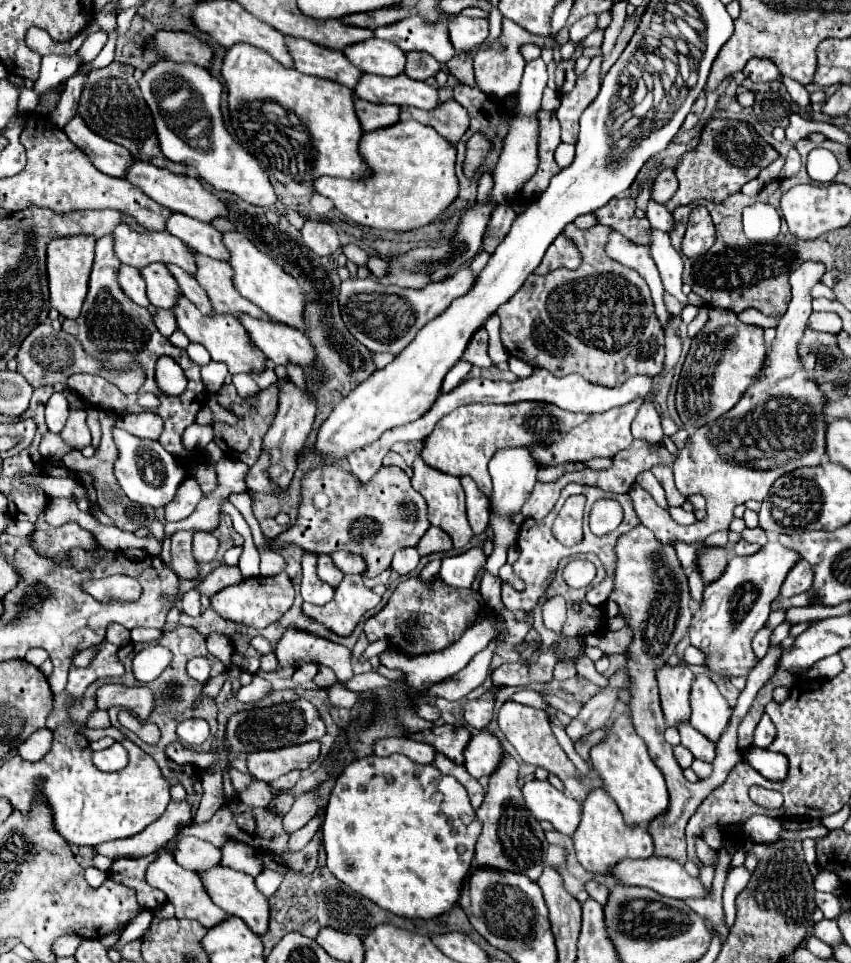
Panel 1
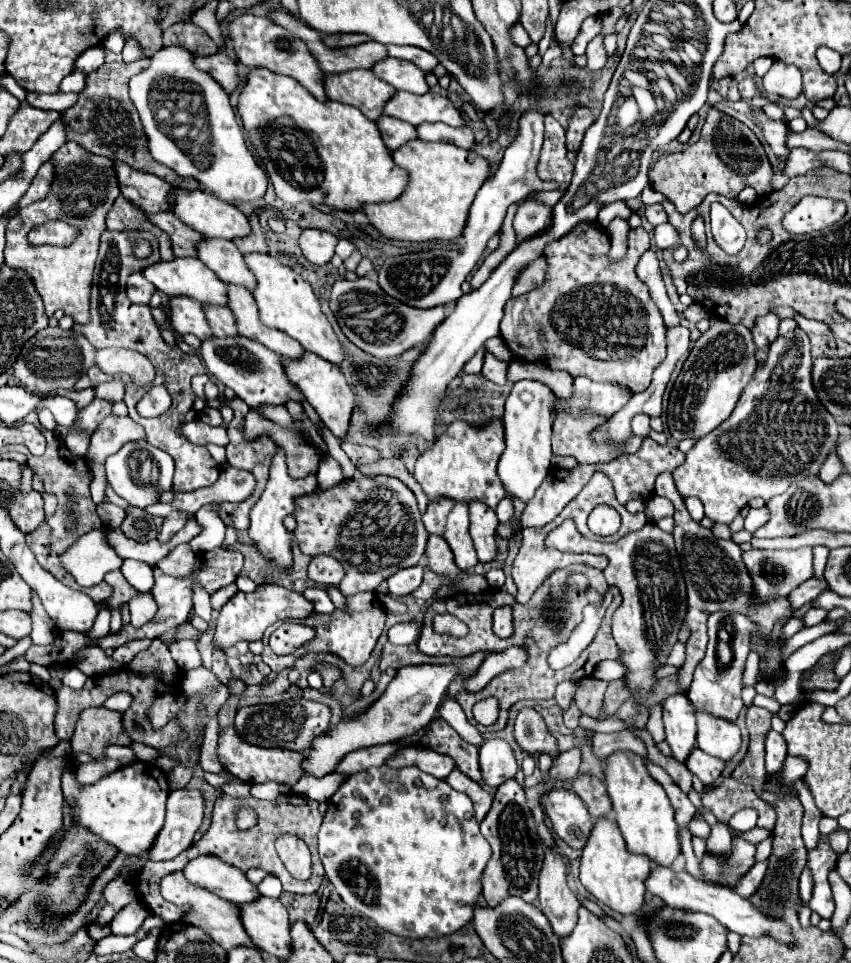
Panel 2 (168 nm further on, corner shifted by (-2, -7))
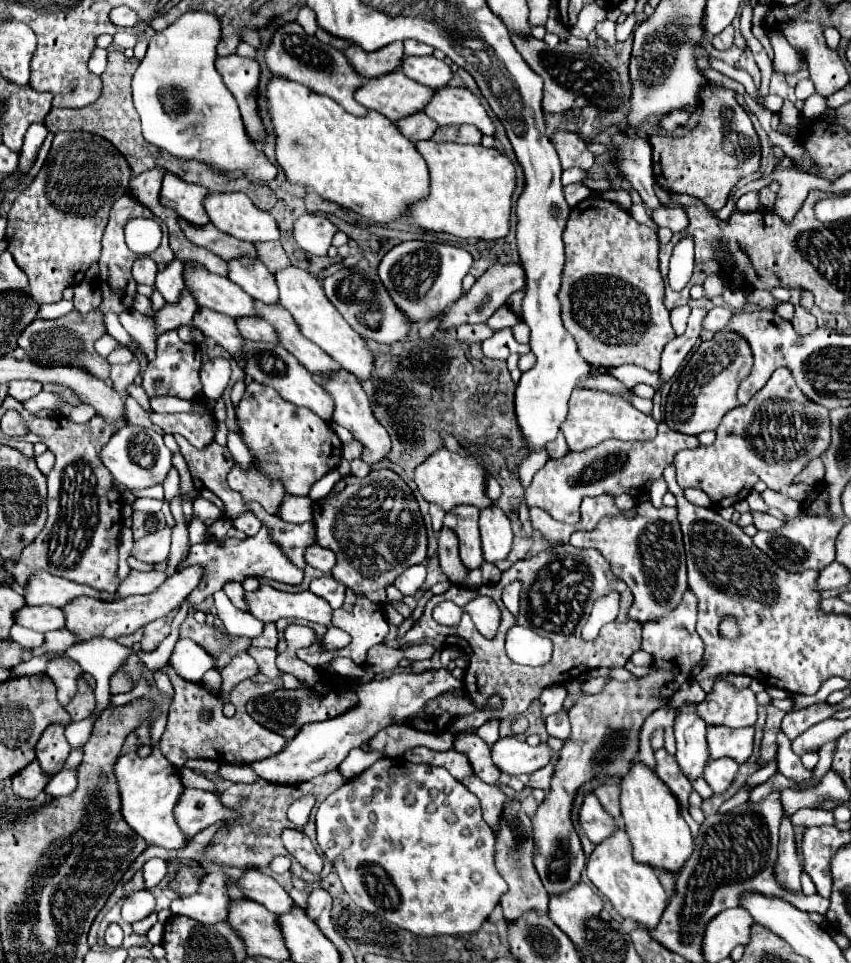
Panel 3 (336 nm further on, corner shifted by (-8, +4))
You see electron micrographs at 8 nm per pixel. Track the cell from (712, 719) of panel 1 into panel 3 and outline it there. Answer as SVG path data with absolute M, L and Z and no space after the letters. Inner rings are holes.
M708 727L706 737L712 757L732 757L734 761L744 763L752 753L754 727Z

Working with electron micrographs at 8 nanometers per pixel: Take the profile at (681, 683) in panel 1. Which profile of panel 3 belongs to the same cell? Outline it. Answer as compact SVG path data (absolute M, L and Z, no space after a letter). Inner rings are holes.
M684 703L676 709L674 735L678 743L676 761L688 779L702 775L710 757L706 743L706 723L696 713L696 703Z

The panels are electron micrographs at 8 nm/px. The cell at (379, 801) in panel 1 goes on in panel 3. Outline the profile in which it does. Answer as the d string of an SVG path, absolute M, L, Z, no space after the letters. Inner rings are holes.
M400 757L378 759L372 767L364 769L360 775L352 777L340 789L336 789L330 797L326 797L326 801L318 807L318 813L316 813L316 831L318 831L318 845L320 845L322 853L330 859L334 871L340 875L340 881L342 881L346 893L352 897L352 901L358 907L362 907L362 909L366 909L374 915L380 915L386 921L390 921L390 923L398 925L400 929L406 929L414 935L422 935L422 937L466 935L466 933L478 931L482 921L492 913L500 895L508 887L506 881L500 877L500 873L496 871L496 865L494 865L494 831L482 819L478 797L474 797L458 779L450 777L450 773L442 767L410 765L406 759L400 759Z

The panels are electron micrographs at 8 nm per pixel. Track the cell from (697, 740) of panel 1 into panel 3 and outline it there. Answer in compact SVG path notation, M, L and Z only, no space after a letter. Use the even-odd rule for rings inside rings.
M710 757L704 769L704 779L708 781L714 793L722 793L732 783L736 771L738 771L738 763L730 761L730 757L720 757L720 759Z

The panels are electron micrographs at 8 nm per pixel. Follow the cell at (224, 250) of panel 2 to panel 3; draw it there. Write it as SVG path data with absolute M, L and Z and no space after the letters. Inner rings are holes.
M238 257L228 263L228 279L240 285L250 297L260 299L264 303L278 301L278 287L274 275L266 269L260 259L254 257Z

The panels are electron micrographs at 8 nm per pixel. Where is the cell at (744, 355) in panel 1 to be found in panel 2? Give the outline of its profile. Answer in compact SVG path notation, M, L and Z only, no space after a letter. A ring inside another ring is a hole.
M712 316L712 326L694 342L674 386L666 408L666 424L670 436L680 442L684 438L704 438L722 424L734 410L742 390L756 372L756 346L752 334L742 324L730 324Z

